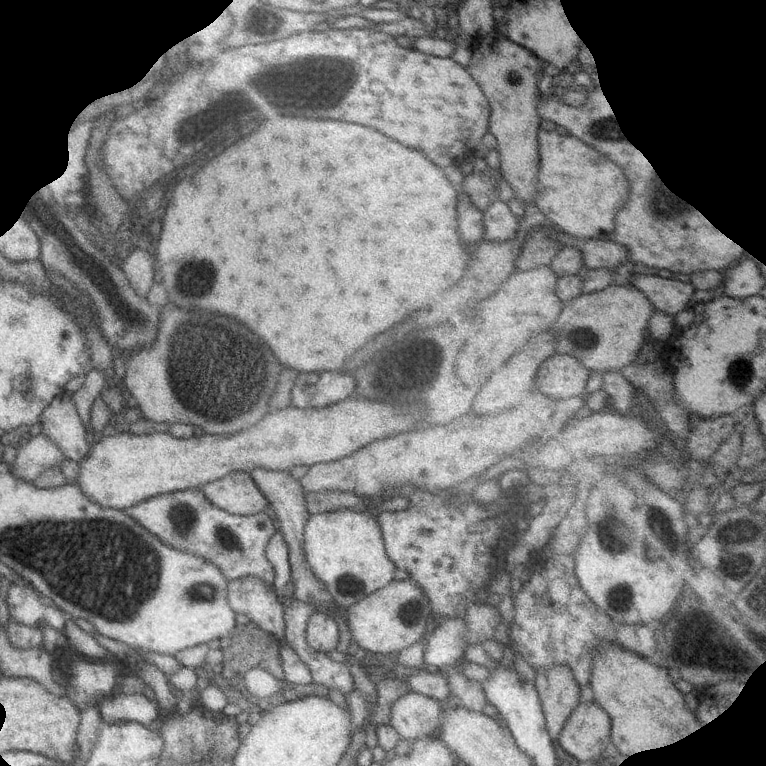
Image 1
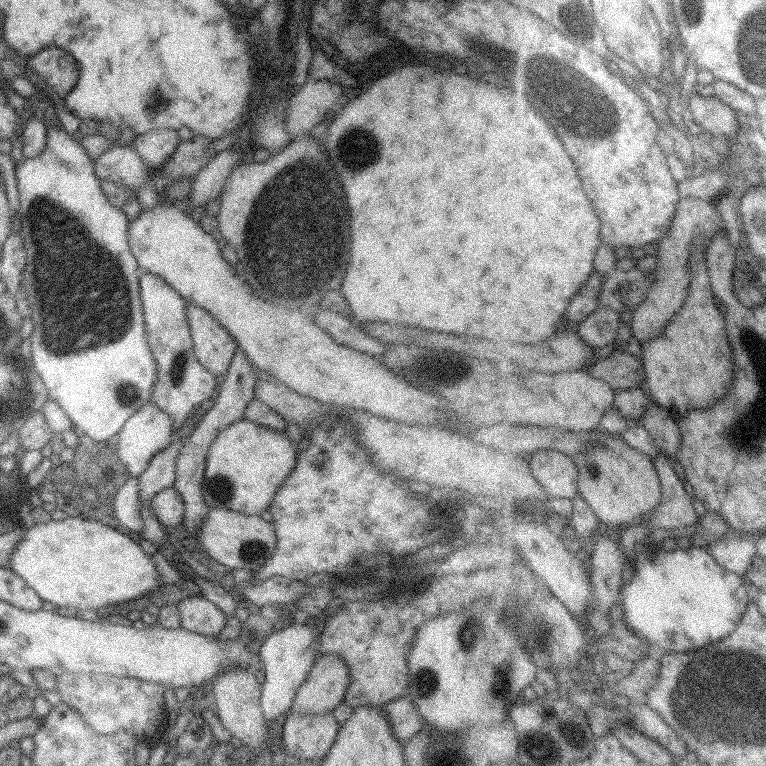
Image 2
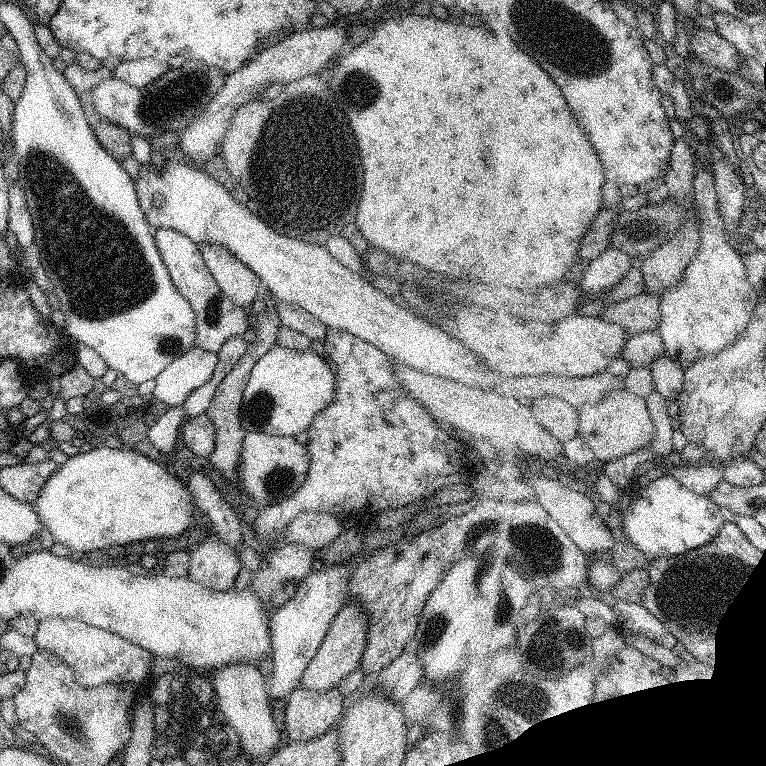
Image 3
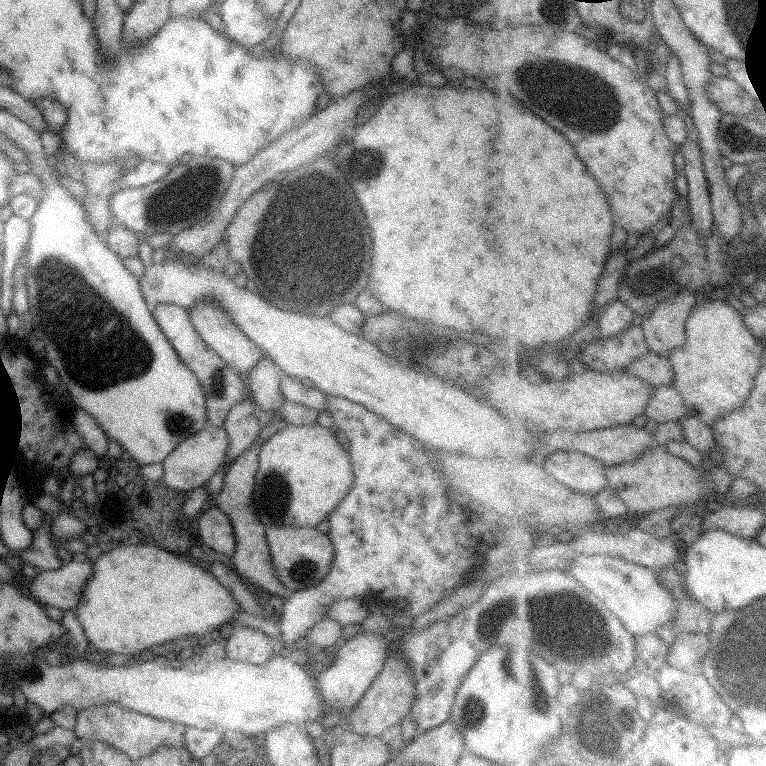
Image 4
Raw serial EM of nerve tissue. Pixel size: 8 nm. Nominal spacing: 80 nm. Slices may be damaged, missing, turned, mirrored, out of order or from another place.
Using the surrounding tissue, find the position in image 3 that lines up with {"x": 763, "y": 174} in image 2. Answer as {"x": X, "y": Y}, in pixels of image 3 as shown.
{"x": 753, "y": 107}

